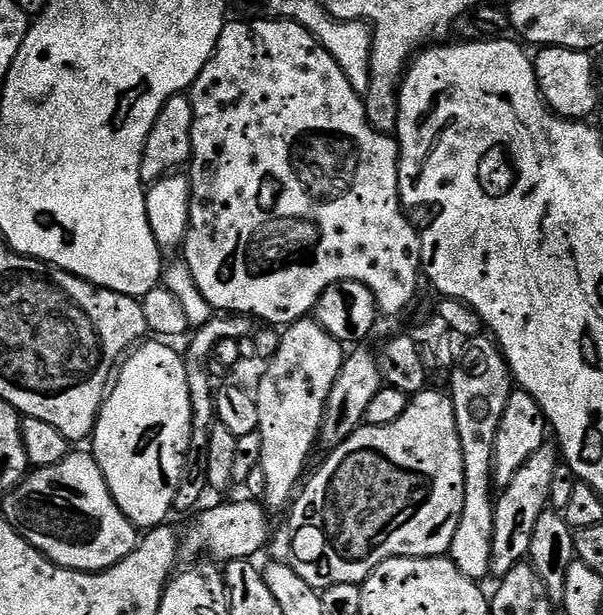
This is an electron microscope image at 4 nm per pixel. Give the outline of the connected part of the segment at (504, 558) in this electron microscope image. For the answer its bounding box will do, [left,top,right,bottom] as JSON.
[492,442,561,578]

